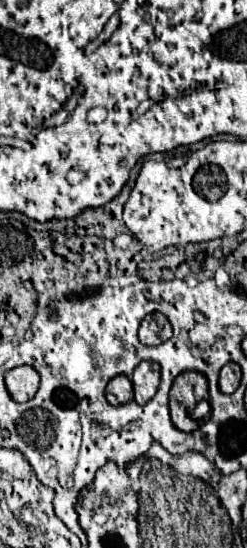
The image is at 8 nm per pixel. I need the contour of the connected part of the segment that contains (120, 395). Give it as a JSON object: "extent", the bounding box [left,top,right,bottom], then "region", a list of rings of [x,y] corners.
{"extent":[106,375,134,405],"region":[[[118,375],[114,379],[110,379],[108,387],[106,387],[106,399],[112,405],[122,405],[134,399],[134,391],[132,391],[132,383],[126,375]]]}

